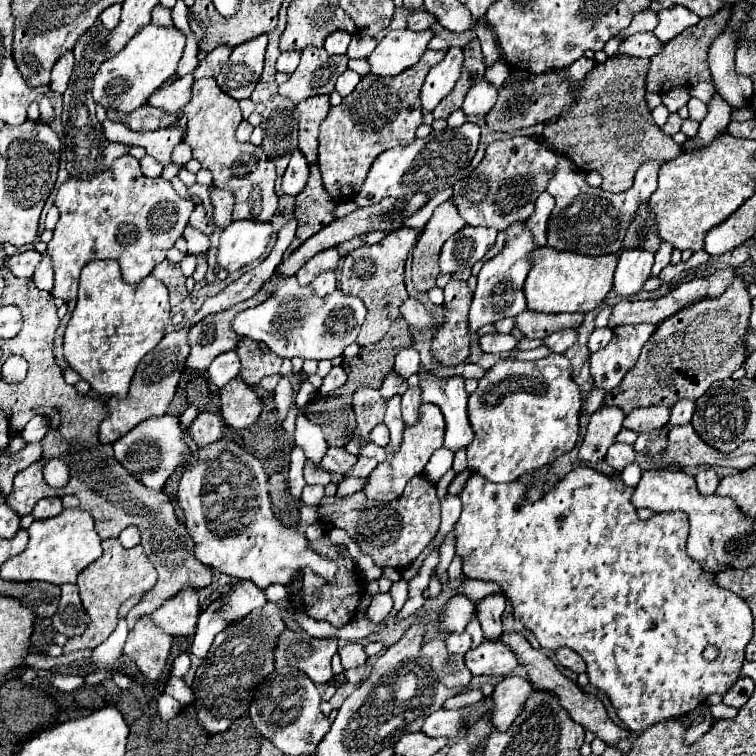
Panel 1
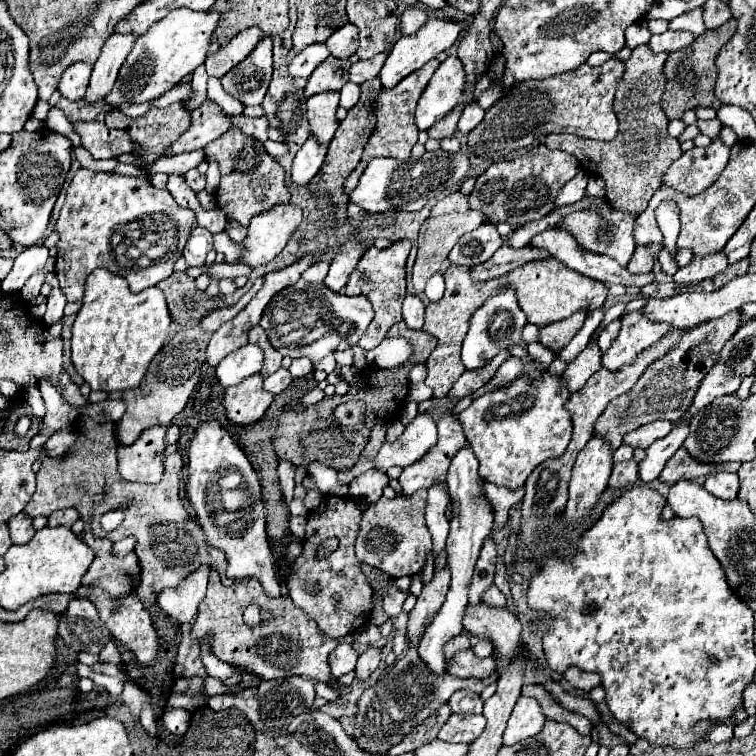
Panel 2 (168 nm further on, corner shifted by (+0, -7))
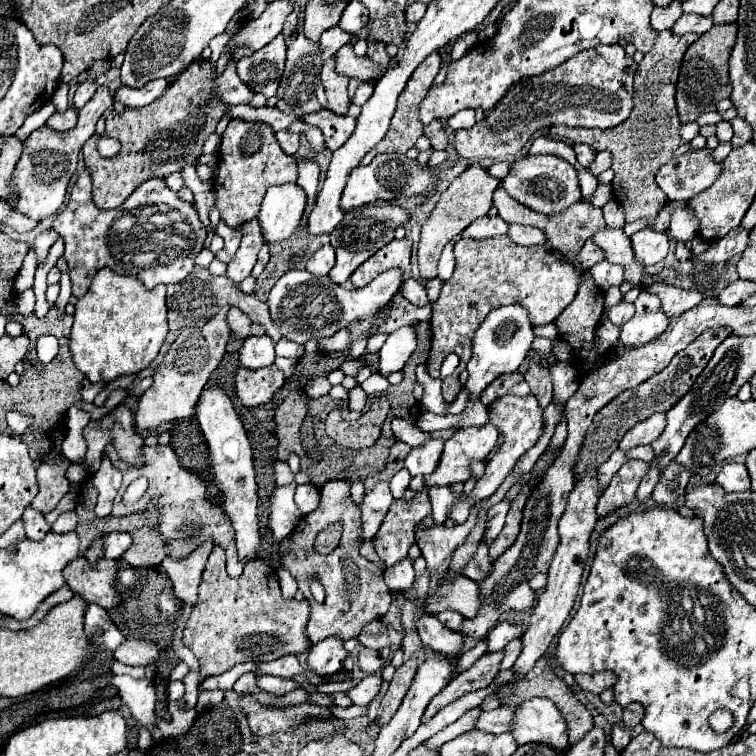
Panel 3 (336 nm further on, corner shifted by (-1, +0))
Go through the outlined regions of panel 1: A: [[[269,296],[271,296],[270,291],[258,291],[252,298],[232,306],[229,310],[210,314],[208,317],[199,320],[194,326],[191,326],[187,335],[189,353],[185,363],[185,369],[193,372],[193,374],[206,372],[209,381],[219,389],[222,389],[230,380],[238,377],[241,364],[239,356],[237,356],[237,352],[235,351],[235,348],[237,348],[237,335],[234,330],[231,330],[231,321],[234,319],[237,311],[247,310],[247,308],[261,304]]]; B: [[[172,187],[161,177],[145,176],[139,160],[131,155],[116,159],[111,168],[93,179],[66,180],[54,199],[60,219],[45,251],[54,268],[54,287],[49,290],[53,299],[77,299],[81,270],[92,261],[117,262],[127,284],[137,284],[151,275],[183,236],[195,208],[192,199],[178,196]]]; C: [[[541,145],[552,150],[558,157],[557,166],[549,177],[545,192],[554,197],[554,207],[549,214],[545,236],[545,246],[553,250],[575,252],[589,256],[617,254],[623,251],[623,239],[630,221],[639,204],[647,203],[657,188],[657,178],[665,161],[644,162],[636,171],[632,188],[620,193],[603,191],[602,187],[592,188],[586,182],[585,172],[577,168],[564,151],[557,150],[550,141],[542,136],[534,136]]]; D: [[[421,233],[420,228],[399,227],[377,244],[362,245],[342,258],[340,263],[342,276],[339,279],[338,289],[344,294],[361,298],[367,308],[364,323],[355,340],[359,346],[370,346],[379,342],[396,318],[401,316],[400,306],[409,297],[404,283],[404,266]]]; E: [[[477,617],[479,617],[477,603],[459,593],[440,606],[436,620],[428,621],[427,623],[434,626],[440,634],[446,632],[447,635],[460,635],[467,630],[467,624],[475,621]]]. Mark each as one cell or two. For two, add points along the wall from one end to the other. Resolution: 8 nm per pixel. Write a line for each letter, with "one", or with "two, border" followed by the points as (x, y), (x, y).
A: two, border (234, 350), (220, 353), (209, 364), (206, 371)
B: one
C: one
D: one
E: one

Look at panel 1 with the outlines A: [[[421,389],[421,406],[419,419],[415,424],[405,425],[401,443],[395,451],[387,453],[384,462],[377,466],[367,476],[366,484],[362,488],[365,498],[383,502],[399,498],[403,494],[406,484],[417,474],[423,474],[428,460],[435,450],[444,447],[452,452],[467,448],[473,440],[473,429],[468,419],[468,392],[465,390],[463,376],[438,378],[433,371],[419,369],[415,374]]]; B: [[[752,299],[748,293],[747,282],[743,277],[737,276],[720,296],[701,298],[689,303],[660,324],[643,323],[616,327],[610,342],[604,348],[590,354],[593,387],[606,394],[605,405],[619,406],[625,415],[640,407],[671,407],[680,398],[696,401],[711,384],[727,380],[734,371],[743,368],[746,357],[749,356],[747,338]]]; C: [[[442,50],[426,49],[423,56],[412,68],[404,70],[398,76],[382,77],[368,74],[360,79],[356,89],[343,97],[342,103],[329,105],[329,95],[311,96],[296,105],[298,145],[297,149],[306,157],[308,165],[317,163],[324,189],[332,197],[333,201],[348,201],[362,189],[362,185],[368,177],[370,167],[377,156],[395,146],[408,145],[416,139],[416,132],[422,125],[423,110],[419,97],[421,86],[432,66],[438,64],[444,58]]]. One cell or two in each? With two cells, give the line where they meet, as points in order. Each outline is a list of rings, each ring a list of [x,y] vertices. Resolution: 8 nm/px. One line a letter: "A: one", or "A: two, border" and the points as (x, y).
A: two, border (422, 403), (433, 403), (441, 412), (444, 421), (443, 444)
B: two, border (657, 325), (643, 344), (635, 363), (619, 383), (606, 394)
C: two, border (331, 106), (318, 126), (317, 162)

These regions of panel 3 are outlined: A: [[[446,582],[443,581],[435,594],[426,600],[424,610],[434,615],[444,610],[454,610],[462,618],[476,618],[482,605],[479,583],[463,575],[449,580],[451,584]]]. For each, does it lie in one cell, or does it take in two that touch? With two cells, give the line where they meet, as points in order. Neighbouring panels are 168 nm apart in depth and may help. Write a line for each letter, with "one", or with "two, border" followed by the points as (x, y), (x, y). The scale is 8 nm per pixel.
A: one

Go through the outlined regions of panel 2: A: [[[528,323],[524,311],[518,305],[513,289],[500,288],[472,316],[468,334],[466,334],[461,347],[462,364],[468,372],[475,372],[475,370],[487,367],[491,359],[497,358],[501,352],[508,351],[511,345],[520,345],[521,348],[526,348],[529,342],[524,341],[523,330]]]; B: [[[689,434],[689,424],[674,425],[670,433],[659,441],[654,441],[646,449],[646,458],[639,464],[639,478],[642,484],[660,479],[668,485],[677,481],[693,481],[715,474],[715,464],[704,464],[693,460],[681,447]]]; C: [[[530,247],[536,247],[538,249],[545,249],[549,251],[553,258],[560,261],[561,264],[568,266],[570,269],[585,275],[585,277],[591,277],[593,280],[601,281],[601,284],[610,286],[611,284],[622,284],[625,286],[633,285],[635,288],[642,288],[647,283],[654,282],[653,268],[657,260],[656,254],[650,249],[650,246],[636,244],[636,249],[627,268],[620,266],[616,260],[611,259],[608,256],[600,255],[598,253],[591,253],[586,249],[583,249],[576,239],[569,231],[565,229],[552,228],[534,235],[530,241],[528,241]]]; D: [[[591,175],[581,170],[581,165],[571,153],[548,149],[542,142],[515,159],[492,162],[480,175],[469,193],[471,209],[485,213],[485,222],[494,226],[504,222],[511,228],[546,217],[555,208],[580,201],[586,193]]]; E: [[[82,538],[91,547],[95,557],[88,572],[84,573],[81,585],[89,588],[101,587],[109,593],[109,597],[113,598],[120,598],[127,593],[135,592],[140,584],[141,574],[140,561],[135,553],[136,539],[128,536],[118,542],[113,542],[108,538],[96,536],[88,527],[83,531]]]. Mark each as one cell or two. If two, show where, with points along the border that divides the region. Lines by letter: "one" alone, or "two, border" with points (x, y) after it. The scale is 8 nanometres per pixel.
A: one
B: two, border (680, 446), (665, 463), (659, 473), (659, 477)
C: two, border (627, 267), (632, 273), (652, 272)
D: two, border (581, 170), (559, 191), (555, 200), (555, 207)
E: two, border (113, 542), (111, 551), (117, 556), (123, 556), (131, 551), (134, 552)

